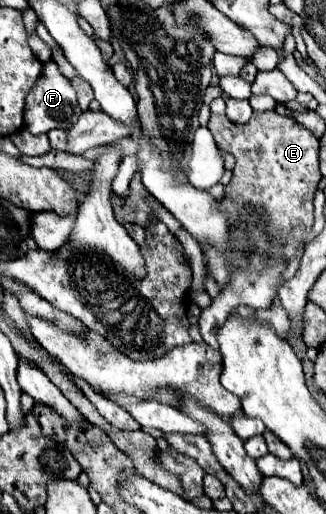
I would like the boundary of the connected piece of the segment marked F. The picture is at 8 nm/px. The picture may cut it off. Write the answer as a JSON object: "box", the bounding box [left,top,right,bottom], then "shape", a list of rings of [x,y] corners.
{"box":[24,61,80,135],"shape":[[[54,61],[44,63],[44,73],[38,77],[36,85],[32,87],[32,93],[26,97],[26,107],[24,107],[24,125],[32,135],[48,133],[50,129],[70,129],[78,117],[80,117],[80,107],[76,101],[76,91],[70,85],[70,81],[58,71],[58,65]]]}

